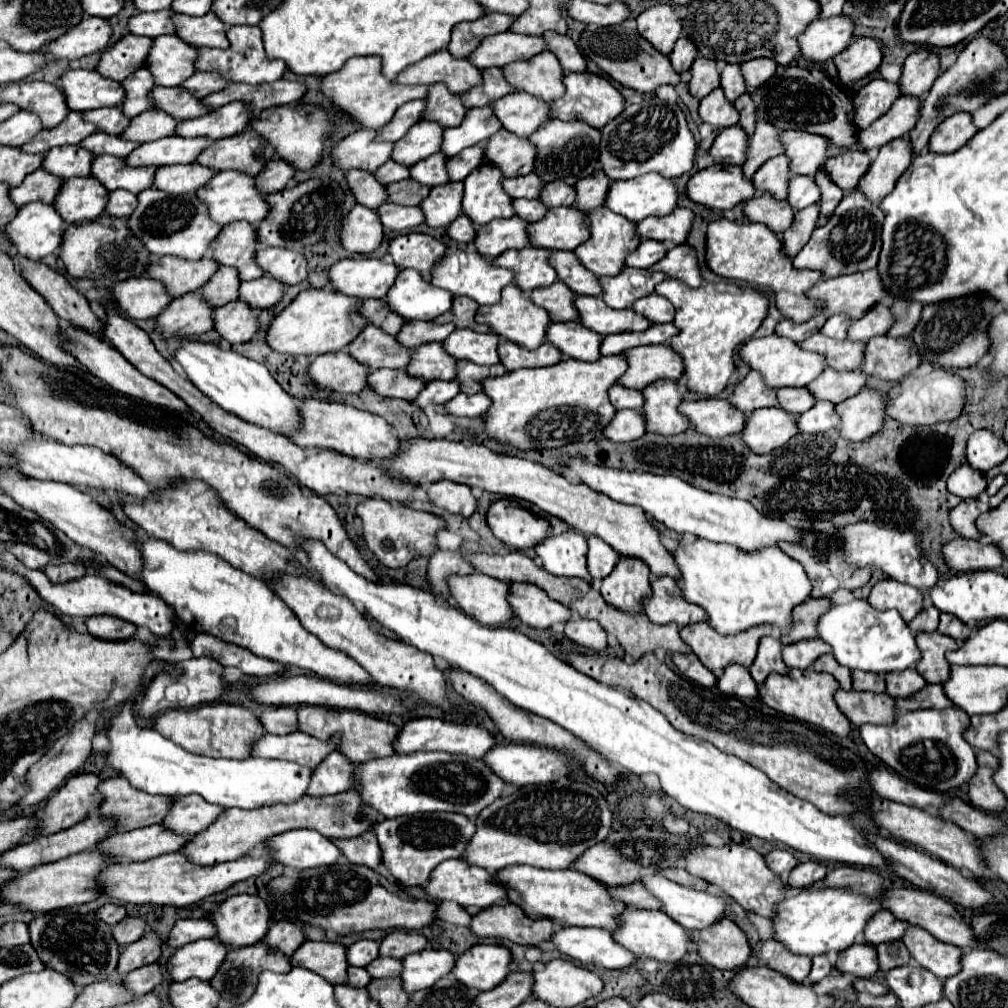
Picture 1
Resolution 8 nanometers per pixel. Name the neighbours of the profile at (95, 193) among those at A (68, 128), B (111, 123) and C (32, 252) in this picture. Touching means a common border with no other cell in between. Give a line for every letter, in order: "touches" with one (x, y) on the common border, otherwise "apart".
A: apart
B: apart
C: touches (60, 213)

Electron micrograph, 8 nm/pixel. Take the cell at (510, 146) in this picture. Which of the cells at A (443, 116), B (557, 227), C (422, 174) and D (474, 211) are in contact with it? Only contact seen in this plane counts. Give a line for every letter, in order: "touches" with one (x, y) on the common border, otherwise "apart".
A: apart
B: apart
C: apart
D: touches (496, 167)

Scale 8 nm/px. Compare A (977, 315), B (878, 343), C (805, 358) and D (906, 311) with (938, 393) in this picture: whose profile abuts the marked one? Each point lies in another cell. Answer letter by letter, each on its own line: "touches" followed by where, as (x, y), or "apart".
A: touches (948, 368)
B: touches (903, 379)
C: apart
D: apart

